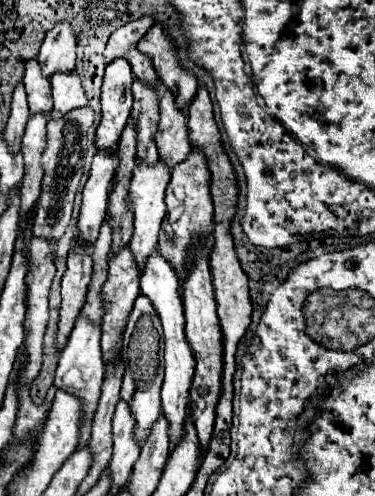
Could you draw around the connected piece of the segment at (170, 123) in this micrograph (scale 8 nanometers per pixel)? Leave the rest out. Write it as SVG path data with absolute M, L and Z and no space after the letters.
M165 90L161 96L161 122L159 136L155 136L159 156L167 158L167 164L177 164L191 150L189 126L185 112L177 106L171 90Z

